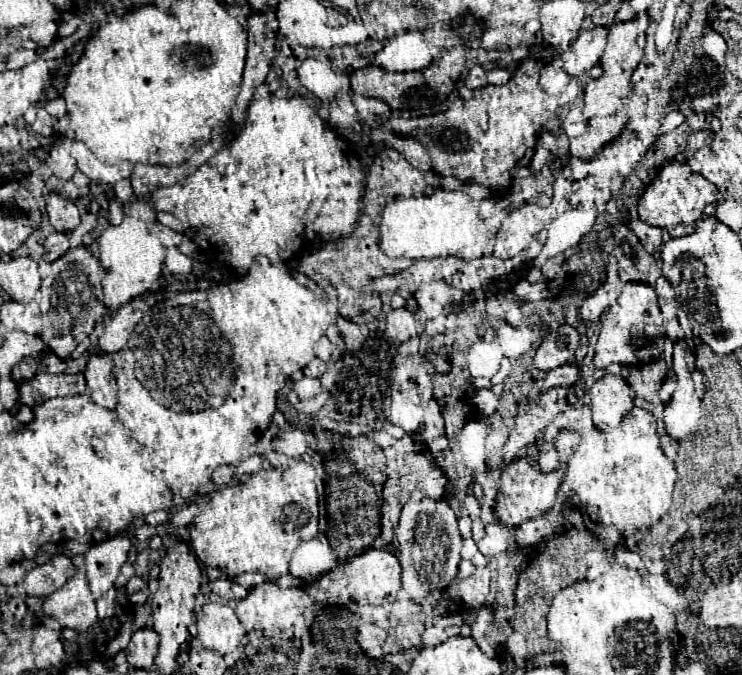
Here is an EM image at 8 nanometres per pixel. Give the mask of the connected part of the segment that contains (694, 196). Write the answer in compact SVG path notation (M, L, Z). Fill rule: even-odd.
M667 160L657 180L645 190L645 194L639 200L639 220L667 232L671 232L675 226L695 226L703 218L703 208L707 204L715 204L717 196L717 188L711 182L707 182L701 174L693 174L687 162Z

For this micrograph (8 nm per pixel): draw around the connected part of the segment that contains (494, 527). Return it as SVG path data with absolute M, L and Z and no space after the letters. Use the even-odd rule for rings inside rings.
M487 524L485 526L485 536L477 542L479 552L485 558L493 558L507 548L507 528L501 524Z

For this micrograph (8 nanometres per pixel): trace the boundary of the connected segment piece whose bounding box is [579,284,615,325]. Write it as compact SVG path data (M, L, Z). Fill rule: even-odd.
M603 284L603 286L599 286L589 298L585 298L585 300L583 300L583 306L581 306L581 310L579 310L581 323L588 325L588 323L597 322L599 316L601 316L601 312L609 306L611 296L615 298L613 286L611 286L611 284Z

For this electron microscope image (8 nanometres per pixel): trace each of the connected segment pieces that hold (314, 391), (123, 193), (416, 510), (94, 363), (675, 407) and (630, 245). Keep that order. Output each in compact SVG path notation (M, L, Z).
M303 376L301 380L293 382L293 390L295 390L295 394L297 394L301 400L311 400L311 398L315 398L317 394L321 394L321 384L319 384L319 378Z
M121 180L121 182L117 182L113 186L113 192L115 192L115 198L125 204L131 198L131 194L133 194L133 186L131 186L129 180Z
M425 498L419 502L409 500L401 510L397 538L401 544L397 558L401 564L403 590L407 592L409 600L415 602L415 606L419 606L421 610L425 608L425 604L435 606L441 598L441 590L451 584L459 570L463 538L457 528L455 512L447 506L443 498Z
M97 352L89 356L87 368L85 368L85 380L87 380L91 400L107 410L113 410L117 404L115 368L105 354Z
M675 346L671 368L675 372L677 390L671 400L665 404L663 422L667 434L673 438L685 438L693 424L701 418L701 394L697 394L695 382L691 380L691 372L685 366L685 352Z
M617 226L615 230L615 258L617 258L617 272L619 280L623 282L641 282L647 286L655 286L655 282L663 276L657 260L651 252L643 248L637 236L631 232L629 226Z

